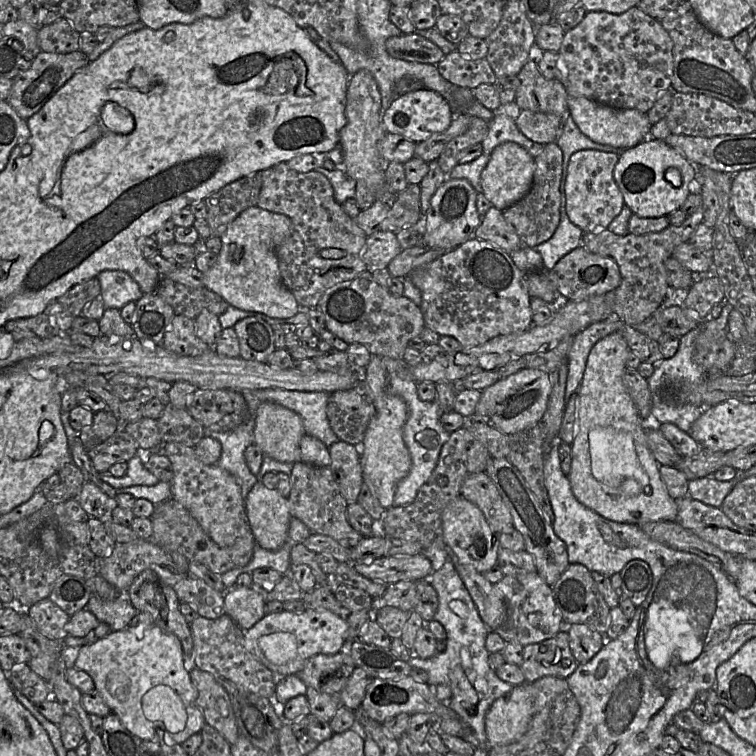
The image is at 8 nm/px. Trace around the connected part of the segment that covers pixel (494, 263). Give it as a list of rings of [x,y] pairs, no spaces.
[[[476,237],[469,238],[432,262],[413,269],[407,277],[421,291],[422,301],[419,308],[425,327],[440,336],[454,337],[464,348],[484,344],[497,336],[522,332],[533,325],[526,274],[515,265],[510,253],[490,242]]]

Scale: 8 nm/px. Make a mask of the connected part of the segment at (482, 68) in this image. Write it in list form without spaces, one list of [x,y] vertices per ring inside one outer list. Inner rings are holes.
[[[457,50],[445,55],[437,68],[444,79],[461,88],[473,89],[482,84],[494,85],[498,81],[485,58],[470,60]]]

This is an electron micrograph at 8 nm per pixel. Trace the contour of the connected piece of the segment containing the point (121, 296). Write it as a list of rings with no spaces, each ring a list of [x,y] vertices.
[[[106,270],[96,277],[101,286],[101,299],[108,309],[120,310],[129,302],[136,302],[144,293],[139,285],[126,272]]]

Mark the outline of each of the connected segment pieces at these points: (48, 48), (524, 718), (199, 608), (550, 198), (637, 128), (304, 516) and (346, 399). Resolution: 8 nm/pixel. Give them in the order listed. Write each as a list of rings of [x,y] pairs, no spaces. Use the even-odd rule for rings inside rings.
[[[61,17],[55,22],[43,25],[38,30],[38,46],[43,52],[70,53],[79,50],[81,34],[73,25]]]
[[[525,682],[493,702],[485,716],[488,751],[511,744],[527,731],[534,714],[535,689]]]
[[[186,576],[173,589],[180,602],[189,604],[200,617],[217,619],[226,614],[224,595],[201,579]]]
[[[556,142],[545,145],[543,151],[534,157],[535,171],[533,184],[527,195],[517,203],[503,211],[503,217],[508,225],[519,236],[524,246],[534,248],[549,240],[560,222],[560,186],[563,174],[563,153]]]
[[[569,96],[568,112],[579,130],[592,141],[618,149],[629,149],[649,138],[651,123],[646,113],[636,109],[617,109],[585,97]]]
[[[304,462],[294,463],[290,474],[291,492],[288,497],[292,517],[303,522],[312,533],[329,536],[346,548],[355,547],[363,538],[347,520],[348,503],[329,467]]]
[[[365,380],[351,389],[330,393],[326,408],[330,427],[338,439],[355,446],[361,444],[375,413],[376,407]]]

